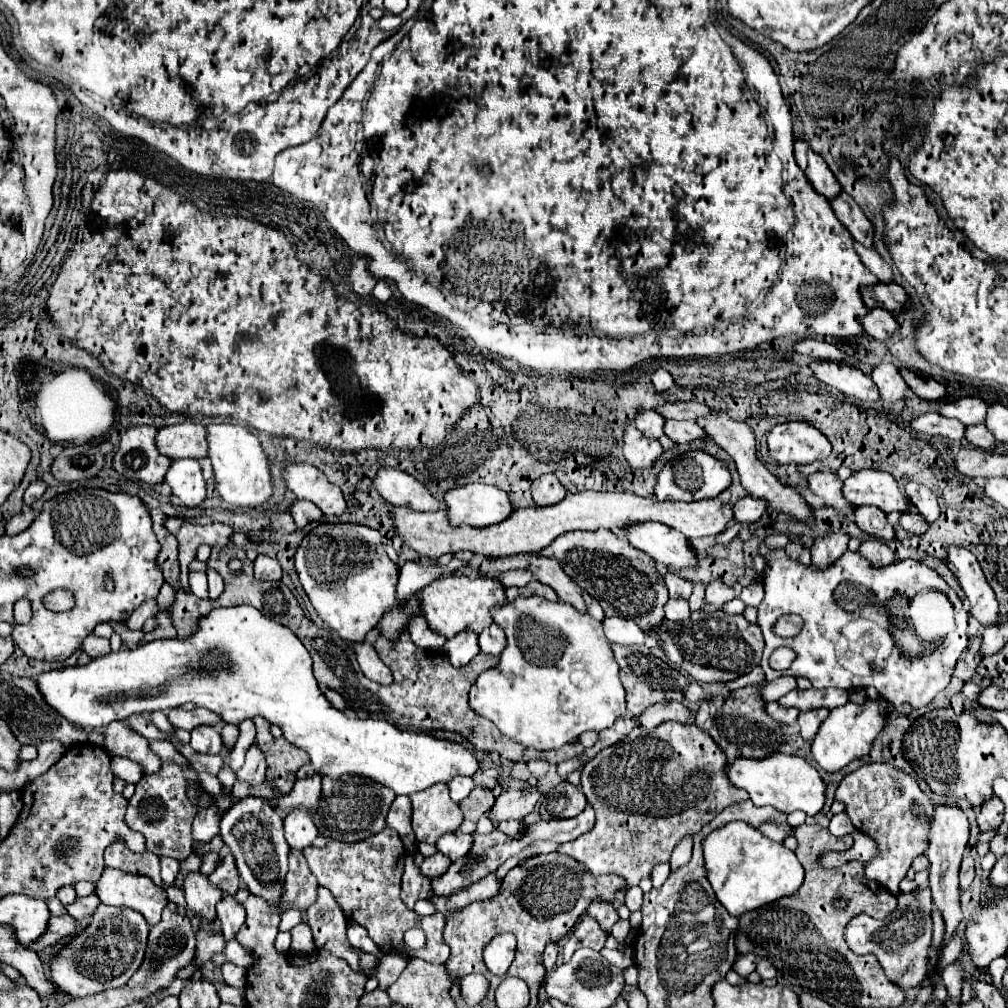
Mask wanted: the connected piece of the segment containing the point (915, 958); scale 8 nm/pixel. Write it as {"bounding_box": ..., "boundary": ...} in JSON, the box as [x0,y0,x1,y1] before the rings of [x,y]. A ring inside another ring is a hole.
{"bounding_box":[845,889,933,991],"boundary":[[[919,889],[915,893],[901,893],[897,901],[899,901],[897,911],[893,911],[881,921],[865,913],[855,915],[845,927],[845,941],[853,953],[875,955],[889,981],[895,983],[901,991],[909,991],[921,985],[927,975],[931,949],[931,909],[933,909],[931,891]]]}

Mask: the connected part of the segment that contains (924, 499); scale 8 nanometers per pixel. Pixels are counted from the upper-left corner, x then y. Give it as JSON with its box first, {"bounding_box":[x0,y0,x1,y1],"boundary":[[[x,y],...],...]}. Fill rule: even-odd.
{"bounding_box":[905,483,941,521],"boundary":[[[907,483],[905,485],[905,495],[913,501],[913,505],[917,507],[917,511],[929,521],[937,521],[941,511],[939,511],[939,503],[937,503],[937,497],[923,485],[917,485],[917,483]]]}

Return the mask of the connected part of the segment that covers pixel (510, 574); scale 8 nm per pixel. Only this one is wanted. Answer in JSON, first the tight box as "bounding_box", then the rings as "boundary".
{"bounding_box":[497,571,533,589],"boundary":[[[507,571],[507,573],[501,573],[497,577],[497,581],[507,589],[507,587],[513,587],[513,585],[515,587],[521,587],[521,585],[529,583],[531,577],[533,575],[529,575],[529,571]]]}

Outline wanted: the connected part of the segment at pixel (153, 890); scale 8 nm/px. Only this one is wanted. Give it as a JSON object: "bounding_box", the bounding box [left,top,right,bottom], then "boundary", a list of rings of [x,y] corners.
{"bounding_box":[95,867,167,927],"boundary":[[[105,867],[95,887],[105,905],[139,911],[151,927],[161,921],[161,911],[167,905],[167,891],[155,885],[149,877]]]}

